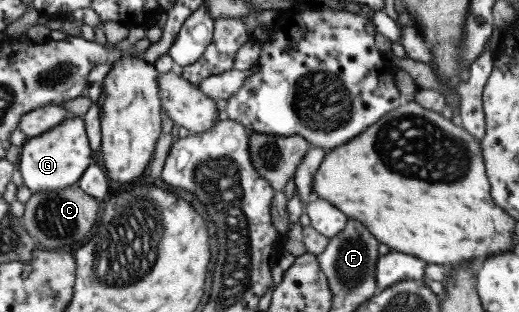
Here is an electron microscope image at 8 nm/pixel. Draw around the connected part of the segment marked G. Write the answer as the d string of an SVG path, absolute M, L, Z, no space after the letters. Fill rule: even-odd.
M78 116L66 117L57 127L38 136L28 137L21 147L18 168L23 184L32 192L62 190L76 185L84 171L97 160L89 145L83 117Z

